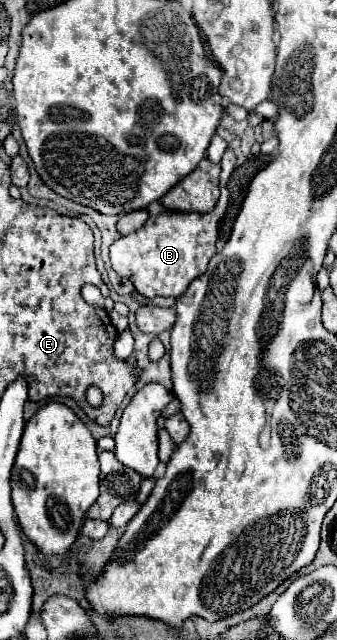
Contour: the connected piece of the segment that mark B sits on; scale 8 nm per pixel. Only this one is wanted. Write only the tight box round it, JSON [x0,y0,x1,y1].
[111,149,235,299]

